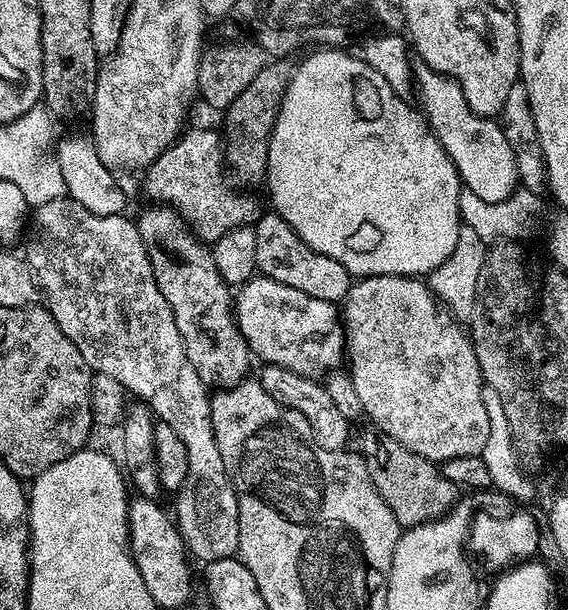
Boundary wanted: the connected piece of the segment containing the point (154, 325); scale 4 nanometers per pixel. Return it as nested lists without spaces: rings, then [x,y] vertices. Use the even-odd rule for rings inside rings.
[[[64,196],[34,207],[25,230],[26,242],[27,267],[34,273],[35,284],[42,297],[47,297],[46,309],[51,311],[61,332],[77,344],[81,356],[85,356],[94,373],[104,373],[119,381],[132,399],[146,406],[158,421],[169,424],[169,428],[177,432],[181,444],[185,444],[189,472],[185,476],[185,484],[174,495],[173,518],[190,557],[200,558],[203,564],[236,557],[239,552],[237,496],[234,486],[227,480],[225,466],[221,464],[221,456],[217,452],[211,428],[209,388],[201,376],[193,372],[193,364],[189,364],[189,356],[185,356],[181,334],[177,332],[177,320],[173,320],[173,308],[169,308],[169,300],[165,300],[161,288],[157,288],[138,225],[123,214],[97,216]]]

